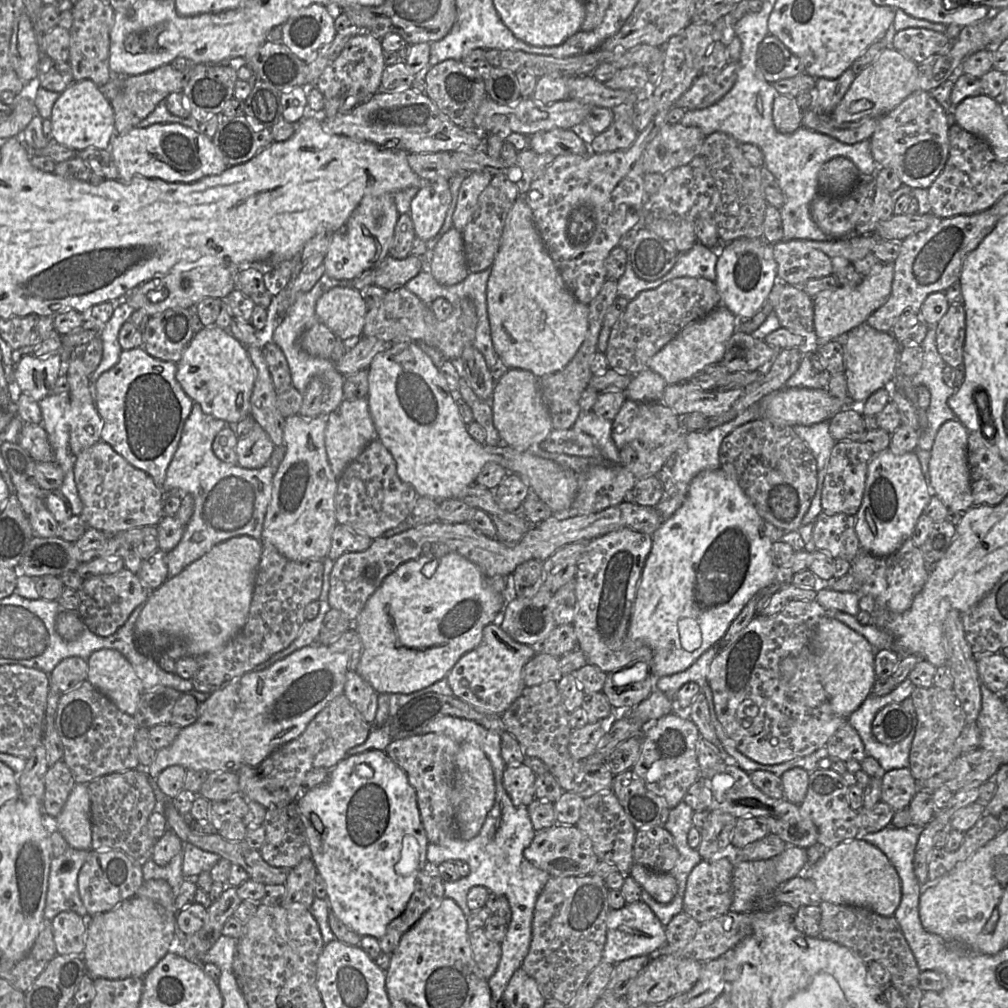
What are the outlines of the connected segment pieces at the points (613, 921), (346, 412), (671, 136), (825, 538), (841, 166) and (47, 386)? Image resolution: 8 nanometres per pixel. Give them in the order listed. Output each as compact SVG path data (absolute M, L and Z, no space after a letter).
M641 900L630 904L626 903L617 910L610 909L606 918L606 927L602 961L613 965L638 956L654 956L666 944L665 927L651 908Z
M366 398L343 399L340 405L326 417L325 447L330 468L339 478L366 446L378 438Z
M665 123L646 147L644 174L667 174L686 165L700 155L705 138L698 127Z
M822 511L813 522L812 549L827 553L833 559L854 560L861 550L855 530L855 516Z
M834 157L818 173L818 193L833 198L848 196L863 177L856 165L846 157Z
M59 352L37 358L25 355L16 365L14 377L21 392L37 402L52 394L57 378L62 375L62 361Z

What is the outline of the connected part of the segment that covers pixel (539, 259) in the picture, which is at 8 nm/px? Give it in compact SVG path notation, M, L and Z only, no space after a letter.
M523 196L510 209L498 253L487 283L487 313L493 347L509 368L524 369L537 378L563 369L575 356L589 328L589 305L578 301L565 286L536 228L533 213Z

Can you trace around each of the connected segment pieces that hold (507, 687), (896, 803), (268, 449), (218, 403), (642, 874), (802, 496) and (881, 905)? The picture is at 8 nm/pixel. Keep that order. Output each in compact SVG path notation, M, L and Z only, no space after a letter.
M499 620L483 630L480 645L464 654L447 674L453 696L482 713L502 715L522 694L524 666L537 654L537 647L521 644L502 630Z
M900 768L884 773L881 789L881 800L887 803L894 811L907 808L917 791L917 780L911 770Z
M258 424L244 438L238 439L236 453L238 465L246 469L257 469L268 464L275 448L268 434Z
M204 327L194 334L181 360L177 363L176 380L202 411L227 425L235 425L250 416L250 398L255 382L255 369L246 346L227 330Z
M634 863L629 872L629 876L659 903L669 903L677 894L678 883L669 872L655 872L641 864Z
M764 419L750 421L724 438L719 458L720 468L739 484L765 522L785 533L798 531L815 496L818 474L815 457L791 426L774 426Z
M858 837L827 849L822 858L804 872L816 885L819 901L865 907L884 917L893 916L901 902L901 880L895 867L879 848Z

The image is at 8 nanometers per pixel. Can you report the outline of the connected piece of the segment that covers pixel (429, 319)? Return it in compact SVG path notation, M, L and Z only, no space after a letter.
M406 287L388 290L378 304L368 310L365 317L363 336L375 337L387 343L424 341L436 348L446 360L458 362L463 350L473 345L477 326L477 312L471 298L461 299L454 305L451 315L444 321L438 320L430 305Z

